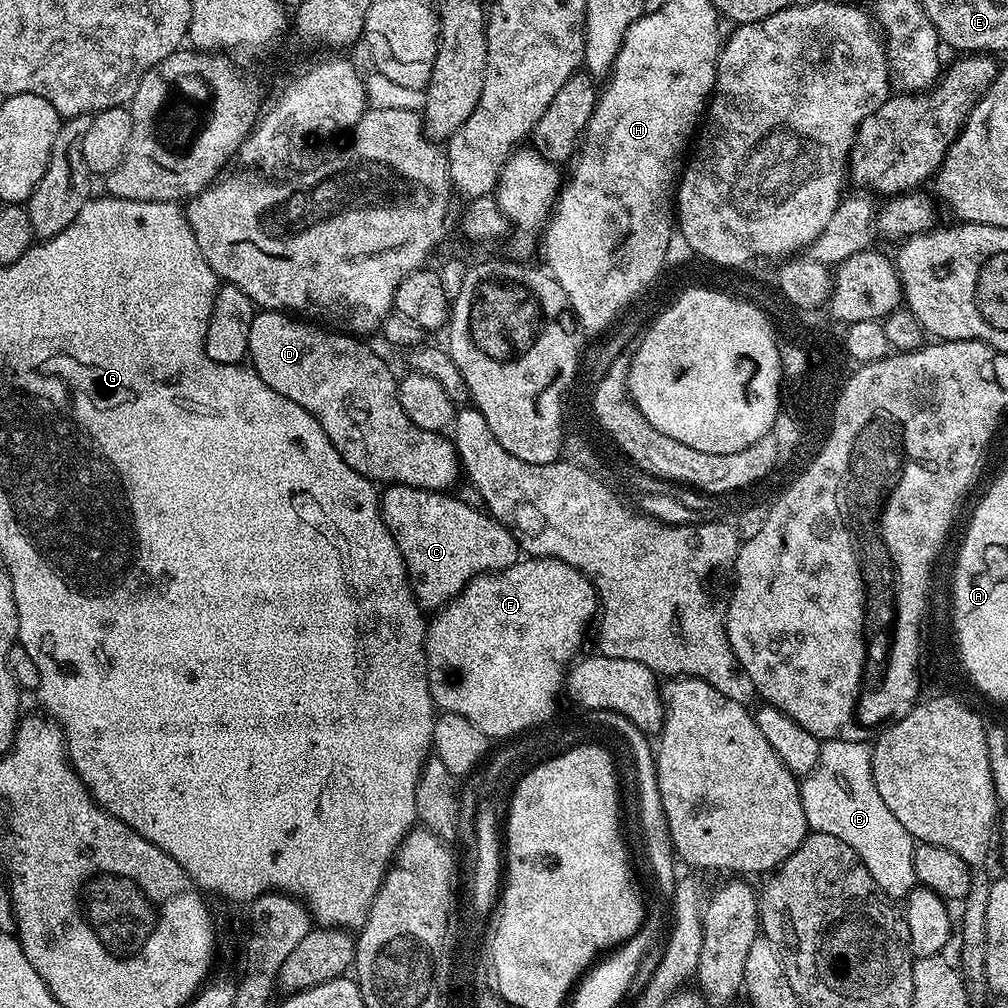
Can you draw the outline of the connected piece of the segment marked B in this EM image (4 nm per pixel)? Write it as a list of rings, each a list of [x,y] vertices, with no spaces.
[[[826,740],[820,745],[817,764],[799,781],[802,810],[809,829],[842,838],[854,854],[870,870],[870,878],[889,898],[907,897],[917,887],[914,874],[916,844],[906,826],[890,814],[890,806],[882,802],[872,773],[872,749],[865,741]]]

